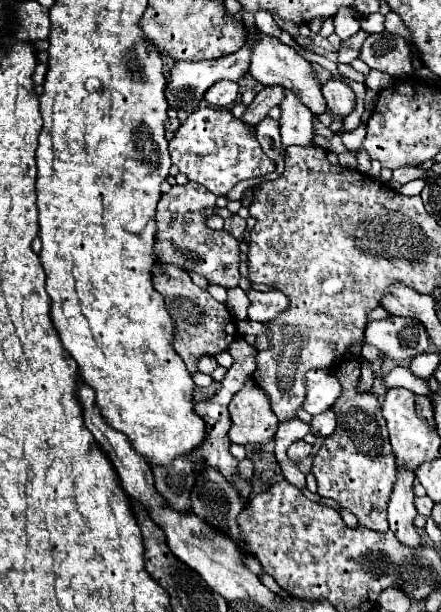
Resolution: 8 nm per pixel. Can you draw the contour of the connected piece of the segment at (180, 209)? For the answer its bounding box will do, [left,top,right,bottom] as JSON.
[156,181,240,289]

